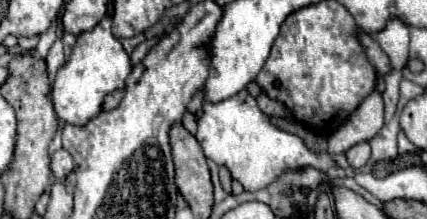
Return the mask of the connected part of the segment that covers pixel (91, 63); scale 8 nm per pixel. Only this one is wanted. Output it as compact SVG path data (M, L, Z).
M104 18L94 30L78 36L78 44L72 50L70 60L60 68L52 86L54 112L62 122L84 126L92 116L102 112L104 96L116 88L124 88L124 82L132 70L132 60L122 48L120 40L112 34L110 18Z

